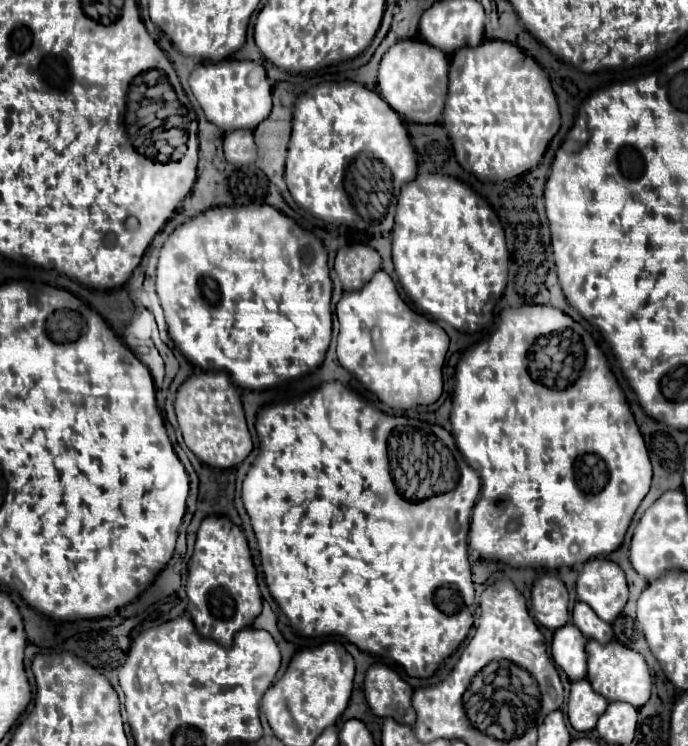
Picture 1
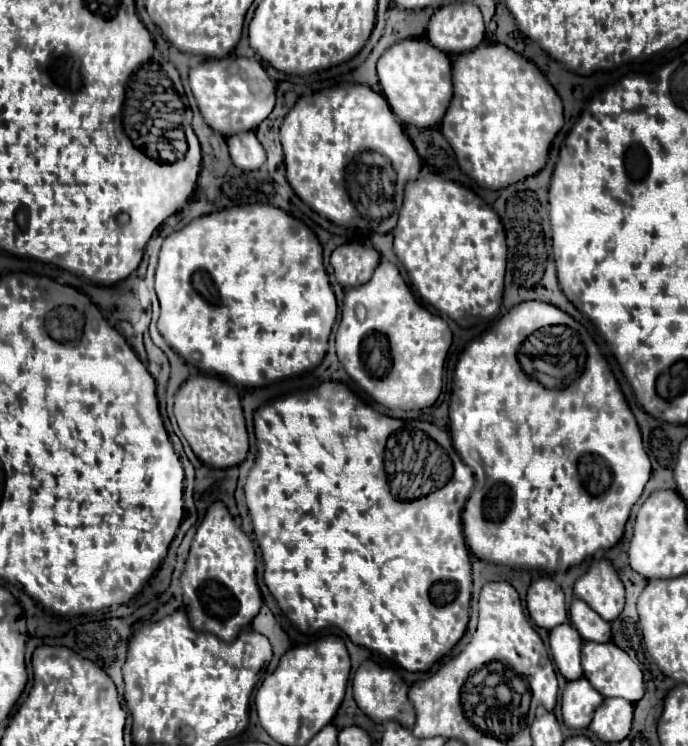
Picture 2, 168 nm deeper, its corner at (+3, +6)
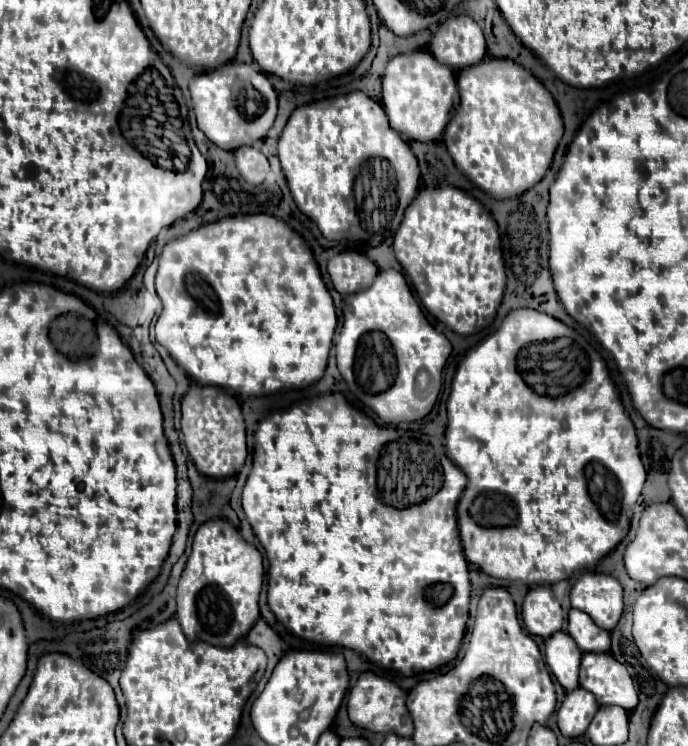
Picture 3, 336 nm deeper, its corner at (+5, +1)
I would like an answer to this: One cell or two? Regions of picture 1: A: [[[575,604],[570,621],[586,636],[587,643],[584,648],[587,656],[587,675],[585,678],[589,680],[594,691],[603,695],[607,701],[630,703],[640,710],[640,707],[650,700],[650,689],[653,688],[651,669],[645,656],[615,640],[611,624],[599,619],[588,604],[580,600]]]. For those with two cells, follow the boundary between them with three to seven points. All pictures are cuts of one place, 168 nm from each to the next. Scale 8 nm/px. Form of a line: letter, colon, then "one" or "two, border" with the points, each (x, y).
A: two, border (614, 639), (608, 642), (599, 642), (594, 638), (587, 640)

